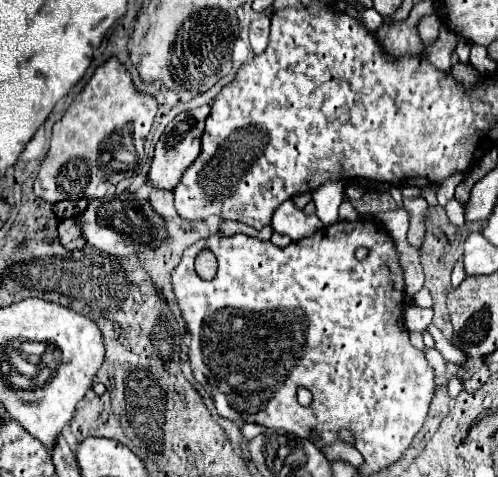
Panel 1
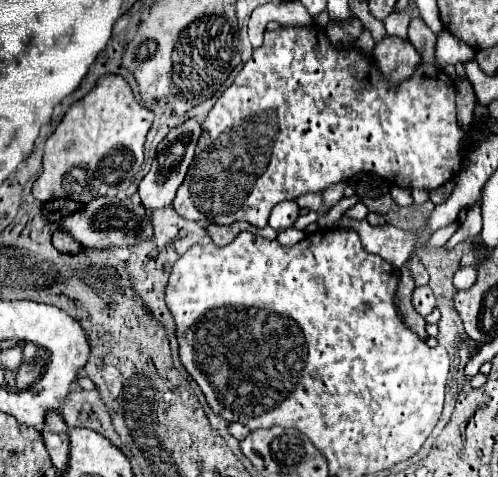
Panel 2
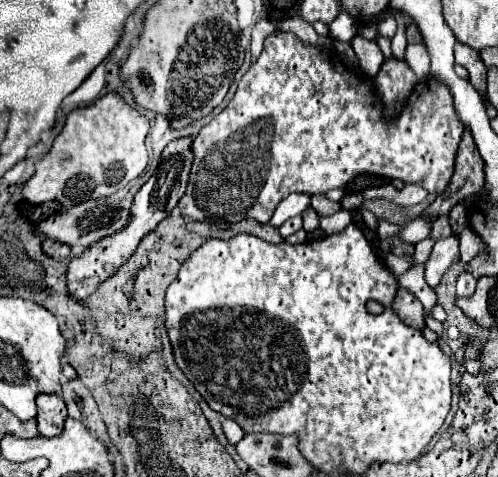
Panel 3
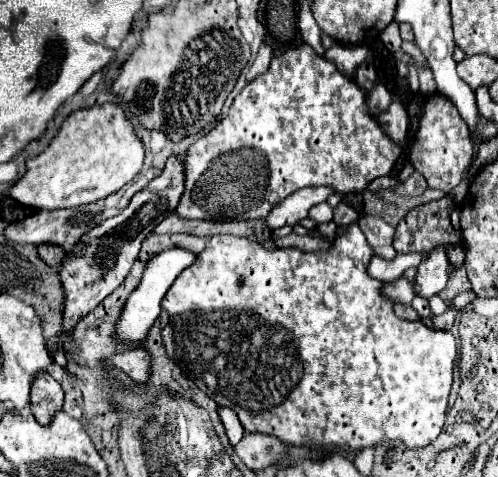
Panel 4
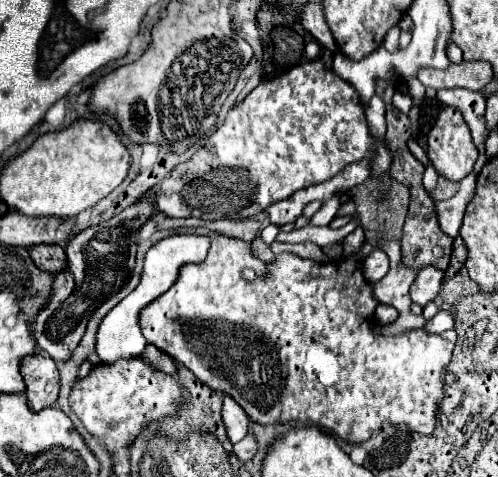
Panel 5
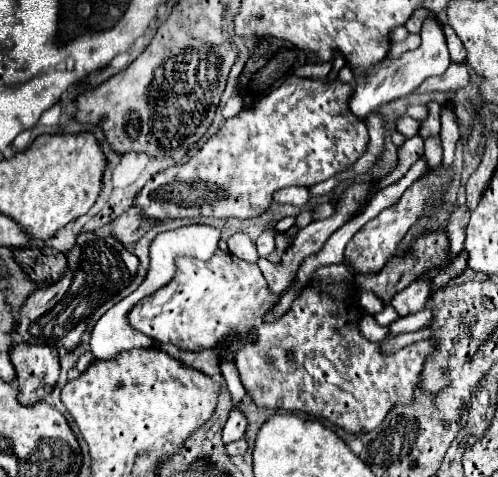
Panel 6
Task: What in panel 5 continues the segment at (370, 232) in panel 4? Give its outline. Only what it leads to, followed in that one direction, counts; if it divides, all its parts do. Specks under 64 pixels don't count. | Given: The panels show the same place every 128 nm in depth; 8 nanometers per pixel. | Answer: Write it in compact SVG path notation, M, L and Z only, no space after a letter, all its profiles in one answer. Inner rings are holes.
M378 240L378 248L386 252L390 260L388 274L374 284L378 300L382 304L390 304L398 310L398 314L410 312L410 286L414 282L416 270L408 268L400 260L400 242L398 240Z

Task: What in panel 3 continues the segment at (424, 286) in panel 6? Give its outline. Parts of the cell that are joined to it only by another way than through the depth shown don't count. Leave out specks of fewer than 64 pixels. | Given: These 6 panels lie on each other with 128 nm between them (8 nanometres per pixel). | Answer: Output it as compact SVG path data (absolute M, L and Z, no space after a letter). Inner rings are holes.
M456 234L448 236L444 240L438 240L434 244L432 256L430 256L428 264L426 264L426 274L424 274L428 286L434 288L440 282L442 274L446 272L446 268L454 262L454 258L458 254L458 248L460 248L460 240L458 240Z

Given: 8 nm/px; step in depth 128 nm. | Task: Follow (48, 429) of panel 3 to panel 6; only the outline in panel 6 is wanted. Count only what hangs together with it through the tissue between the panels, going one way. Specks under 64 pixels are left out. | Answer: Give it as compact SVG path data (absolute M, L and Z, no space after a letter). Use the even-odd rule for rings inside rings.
M20 342L12 346L10 360L16 368L16 378L20 384L18 400L24 406L32 406L44 400L54 390L60 374L56 348L28 346Z

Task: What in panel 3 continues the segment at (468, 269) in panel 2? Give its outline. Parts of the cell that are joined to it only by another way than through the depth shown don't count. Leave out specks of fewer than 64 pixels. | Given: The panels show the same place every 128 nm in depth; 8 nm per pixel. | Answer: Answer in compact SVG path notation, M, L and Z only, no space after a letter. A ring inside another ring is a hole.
M462 272L458 276L458 280L456 280L458 296L472 296L474 288L476 288L476 278L472 274L468 274L468 272Z

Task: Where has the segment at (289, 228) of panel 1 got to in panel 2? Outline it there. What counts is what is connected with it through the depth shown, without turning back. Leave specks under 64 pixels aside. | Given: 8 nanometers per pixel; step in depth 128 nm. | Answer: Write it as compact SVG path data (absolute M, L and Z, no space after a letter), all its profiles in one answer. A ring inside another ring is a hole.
M280 202L272 208L268 224L274 230L288 230L294 226L294 222L298 220L298 204L296 202Z

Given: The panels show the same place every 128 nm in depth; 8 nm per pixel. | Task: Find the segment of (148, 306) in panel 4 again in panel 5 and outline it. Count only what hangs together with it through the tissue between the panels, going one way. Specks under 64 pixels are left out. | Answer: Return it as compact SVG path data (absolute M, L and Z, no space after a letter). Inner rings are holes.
M176 234L176 236L168 236L164 240L160 240L158 244L154 244L144 258L144 272L140 278L140 284L120 302L116 304L102 320L100 328L98 328L98 336L96 336L96 352L100 356L102 362L116 362L120 358L136 358L144 352L146 348L146 338L142 334L140 328L140 312L154 302L158 296L162 296L178 278L178 272L184 264L190 262L202 262L206 258L208 252L208 244L210 238L208 236L184 236L184 234Z

